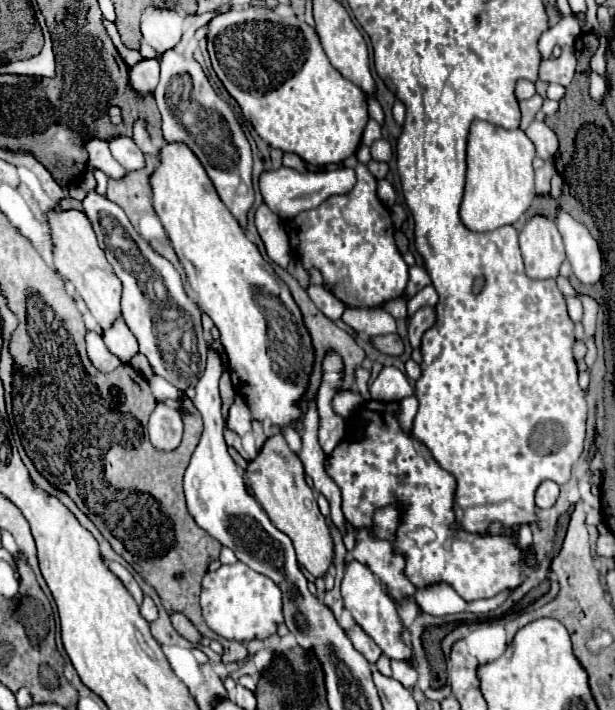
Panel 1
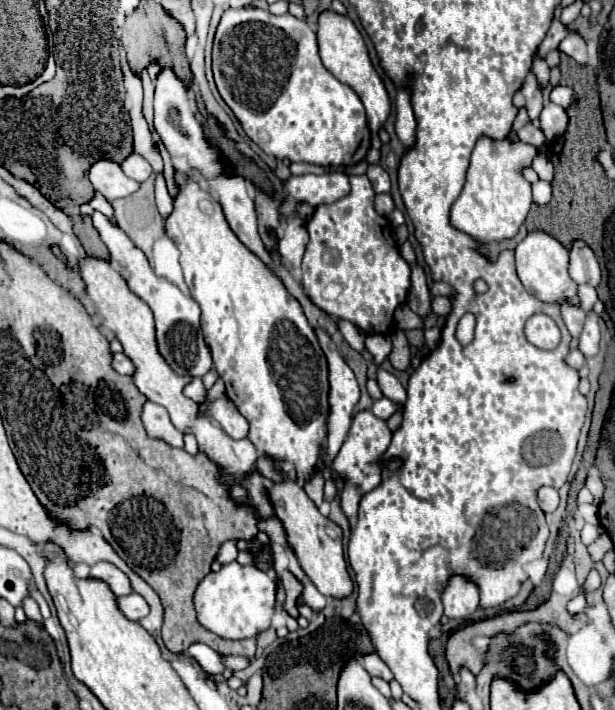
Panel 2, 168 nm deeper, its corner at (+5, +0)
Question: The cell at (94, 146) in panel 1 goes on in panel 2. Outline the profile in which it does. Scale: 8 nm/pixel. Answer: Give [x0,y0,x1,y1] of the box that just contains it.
[89,160,139,202]

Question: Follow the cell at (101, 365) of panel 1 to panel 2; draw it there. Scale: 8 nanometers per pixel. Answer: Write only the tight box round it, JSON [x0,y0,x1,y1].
[113,354,135,376]

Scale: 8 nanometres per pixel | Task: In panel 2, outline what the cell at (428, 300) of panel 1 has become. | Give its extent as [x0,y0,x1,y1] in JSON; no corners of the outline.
[433,296,451,316]

